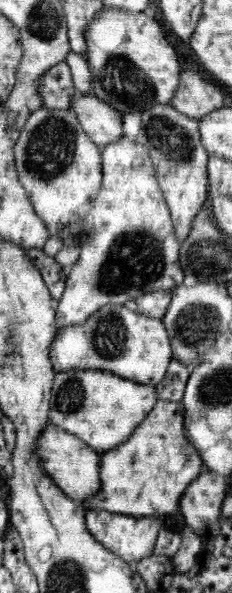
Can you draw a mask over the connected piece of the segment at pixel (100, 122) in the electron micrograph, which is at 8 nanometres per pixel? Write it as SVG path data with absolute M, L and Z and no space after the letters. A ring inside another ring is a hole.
M77 93L71 97L69 108L84 133L100 148L124 136L121 114L96 96Z

